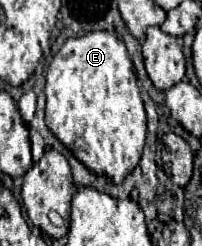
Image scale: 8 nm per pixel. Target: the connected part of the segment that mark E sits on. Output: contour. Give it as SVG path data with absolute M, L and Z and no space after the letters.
M96 30L68 38L58 50L46 74L46 124L82 164L88 164L88 170L110 178L114 184L120 184L120 180L136 168L146 140L146 112L132 58L126 44L116 38L112 30Z

